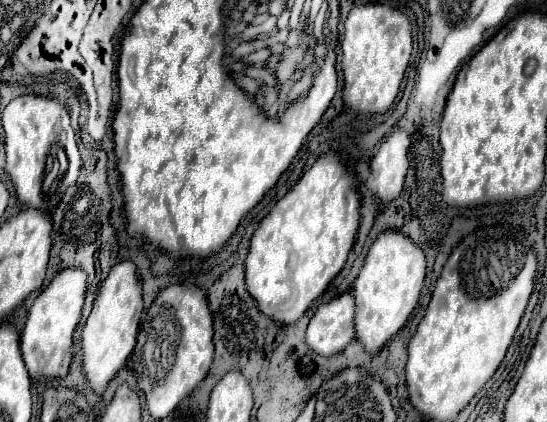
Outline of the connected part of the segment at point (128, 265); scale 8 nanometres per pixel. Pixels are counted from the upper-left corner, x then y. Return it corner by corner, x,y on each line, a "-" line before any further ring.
120,262
112,268
108,278
98,290
94,308
86,320
80,338
80,366
86,374
88,384
96,394
102,394
118,370
126,364
128,356
136,346
136,334
140,326
142,298
140,298
140,280
136,276
134,262

